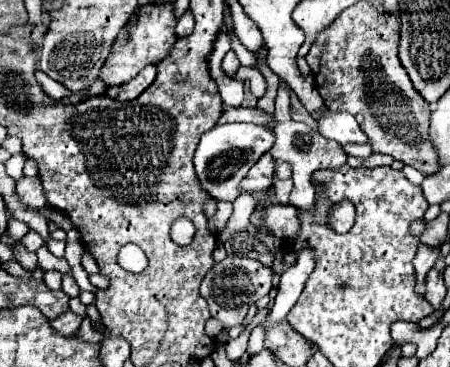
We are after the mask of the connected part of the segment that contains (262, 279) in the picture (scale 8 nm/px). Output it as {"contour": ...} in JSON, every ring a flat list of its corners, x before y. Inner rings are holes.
{"contour":[[227,256,223,262,217,262,203,278,201,296,207,300,211,316,217,318,223,324,223,328,233,328,245,320,249,308,257,300,269,294,273,286,271,280,273,280,273,270,265,268,261,262,251,260,251,258]]}

